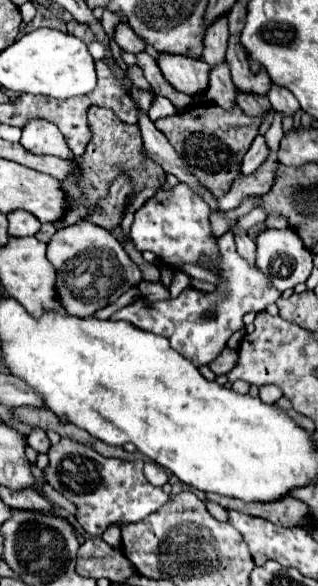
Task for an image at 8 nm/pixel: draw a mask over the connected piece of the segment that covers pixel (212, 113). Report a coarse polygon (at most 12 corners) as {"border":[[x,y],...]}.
{"border":[[205,102],[155,122],[225,196],[261,120]]}

